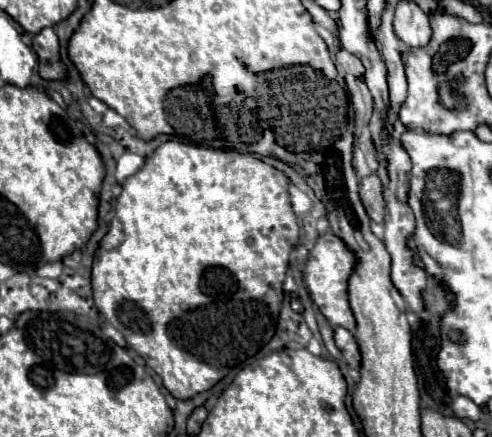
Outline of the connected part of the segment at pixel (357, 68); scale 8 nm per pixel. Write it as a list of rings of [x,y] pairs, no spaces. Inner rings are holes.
[[[340,50],[340,52],[334,56],[334,62],[336,62],[336,66],[338,66],[338,70],[340,70],[342,74],[352,74],[352,76],[362,76],[362,74],[364,74],[362,62],[360,62],[354,54],[350,54],[350,52],[346,52],[346,50]]]

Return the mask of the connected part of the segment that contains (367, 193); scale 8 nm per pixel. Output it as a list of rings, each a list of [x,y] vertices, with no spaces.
[[[370,174],[360,180],[360,198],[368,216],[374,222],[382,222],[386,214],[386,204],[382,198],[382,182],[376,174]]]

